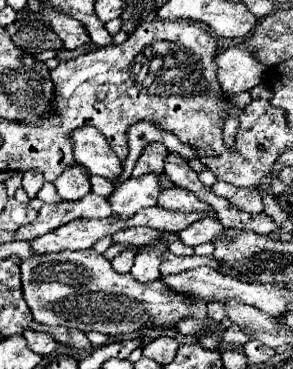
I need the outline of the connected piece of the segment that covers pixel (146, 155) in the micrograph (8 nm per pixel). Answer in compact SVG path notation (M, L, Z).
M152 142L144 148L142 156L136 162L136 168L132 172L132 178L144 176L148 172L164 172L164 160L168 156L168 148L160 142Z

